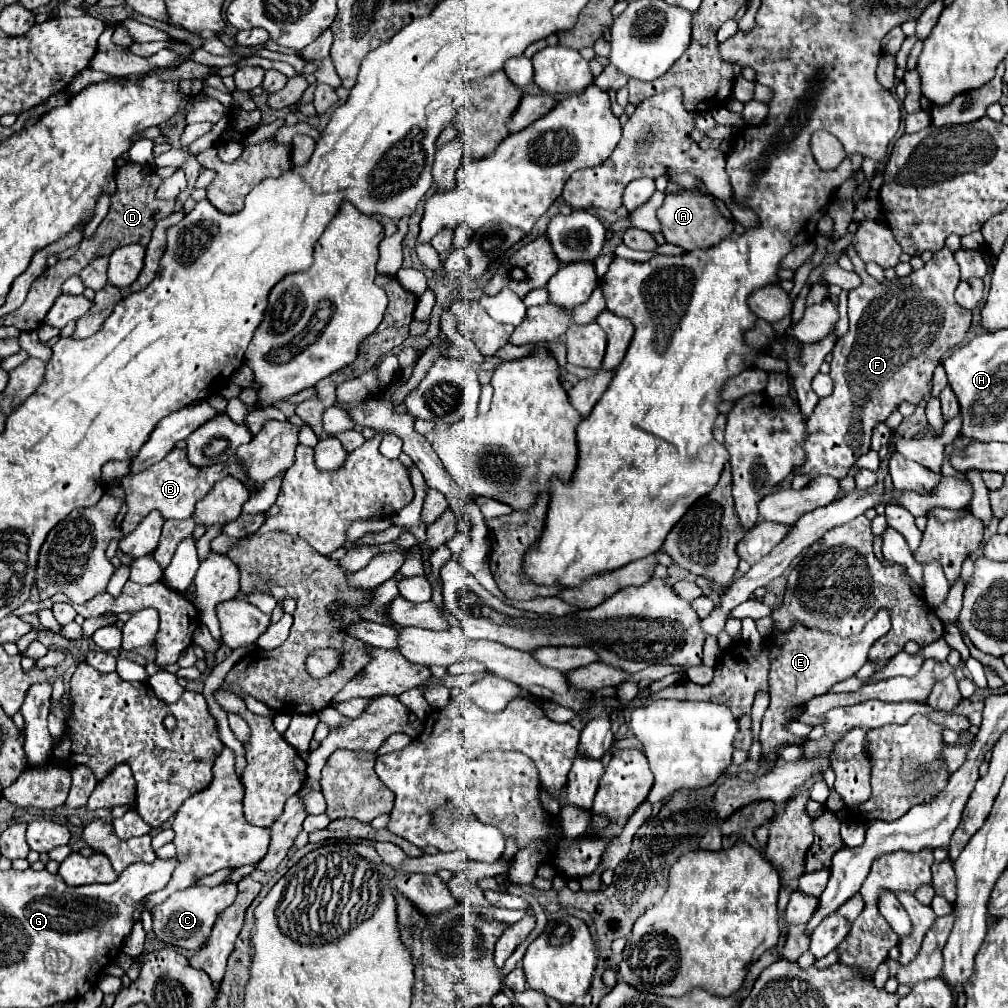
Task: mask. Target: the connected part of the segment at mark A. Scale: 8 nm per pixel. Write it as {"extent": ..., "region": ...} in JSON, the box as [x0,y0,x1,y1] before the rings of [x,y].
{"extent":[657,190,733,252],"region":[[[679,190],[667,194],[657,216],[663,226],[663,236],[667,238],[667,242],[677,244],[687,252],[695,248],[711,248],[713,244],[719,244],[723,236],[729,236],[733,232],[731,218],[723,216],[713,198],[703,190]]]}

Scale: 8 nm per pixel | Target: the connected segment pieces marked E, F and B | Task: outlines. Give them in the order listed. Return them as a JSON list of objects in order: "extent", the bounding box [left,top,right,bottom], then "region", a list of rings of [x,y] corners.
[{"extent":[759,612,889,770],"region":[[[887,612],[875,614],[871,622],[867,622],[867,628],[863,628],[861,634],[855,634],[851,638],[841,638],[829,632],[809,630],[803,626],[793,626],[789,632],[781,634],[777,638],[777,648],[773,650],[773,662],[771,662],[771,674],[769,674],[769,692],[771,692],[771,706],[767,708],[759,732],[759,744],[761,744],[761,760],[769,762],[763,766],[763,770],[771,770],[771,762],[779,760],[779,750],[789,744],[803,746],[803,738],[791,734],[787,730],[787,724],[797,720],[789,714],[791,708],[799,708],[805,702],[809,702],[815,696],[827,694],[837,682],[843,682],[867,662],[867,654],[871,644],[889,632],[889,616]]]},{"extent":[793,246,971,480],"region":[[[947,246],[935,252],[921,270],[895,280],[879,282],[863,270],[863,262],[859,258],[855,258],[853,262],[855,272],[861,278],[861,286],[849,292],[849,330],[837,340],[833,348],[829,372],[829,376],[833,378],[833,394],[821,398],[813,414],[807,418],[807,460],[803,466],[795,468],[793,474],[805,474],[811,478],[829,474],[839,480],[845,478],[859,456],[869,452],[873,428],[891,412],[895,412],[903,400],[919,404],[931,392],[933,370],[937,368],[941,356],[963,342],[971,324],[971,310],[961,308],[953,298],[953,292],[959,284],[959,264],[955,262],[953,252]]]},{"extent":[121,448,247,534],"region":[[[173,448],[167,458],[161,462],[137,472],[137,474],[127,474],[121,478],[121,488],[125,490],[125,502],[127,502],[127,514],[123,518],[123,534],[131,534],[139,522],[153,510],[159,510],[163,520],[171,518],[189,518],[195,510],[195,504],[213,488],[213,484],[225,476],[233,476],[241,480],[247,486],[247,472],[243,470],[243,464],[237,456],[231,456],[227,462],[213,464],[213,466],[203,466],[197,468],[189,464],[187,452],[183,448]]]}]

